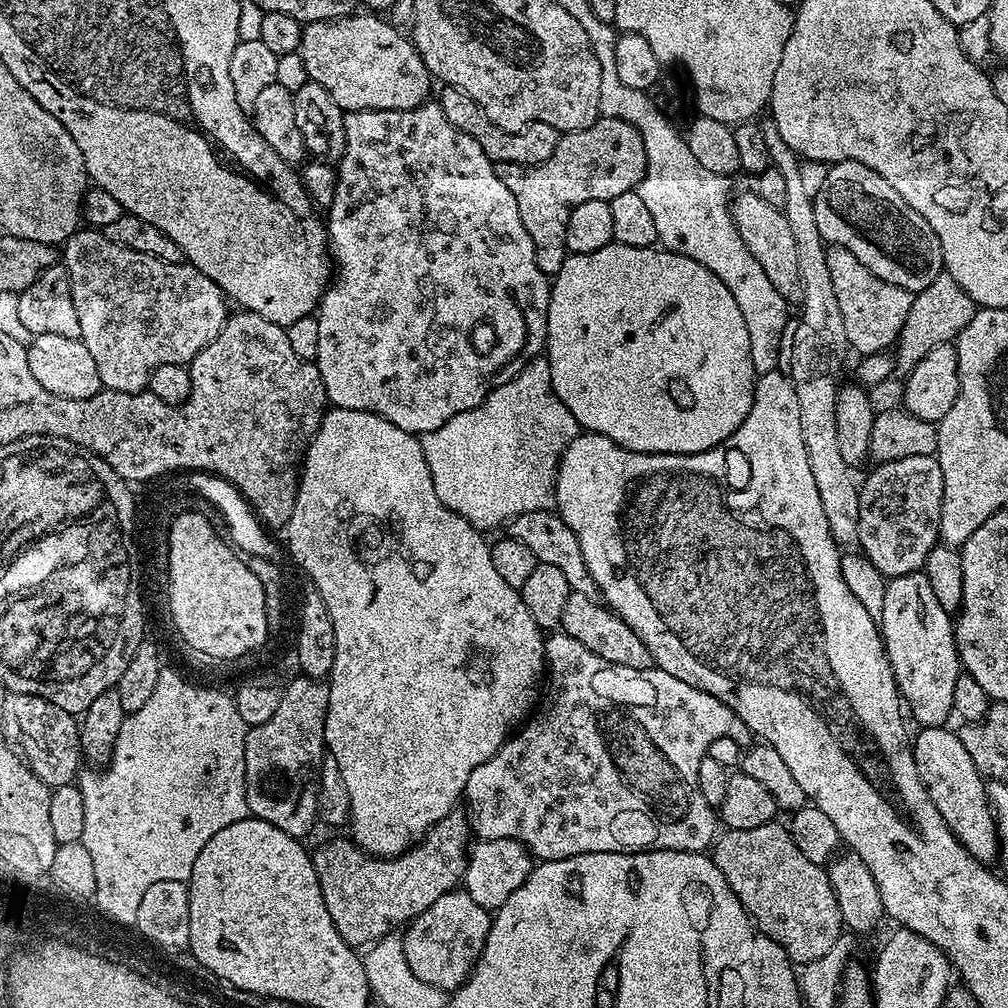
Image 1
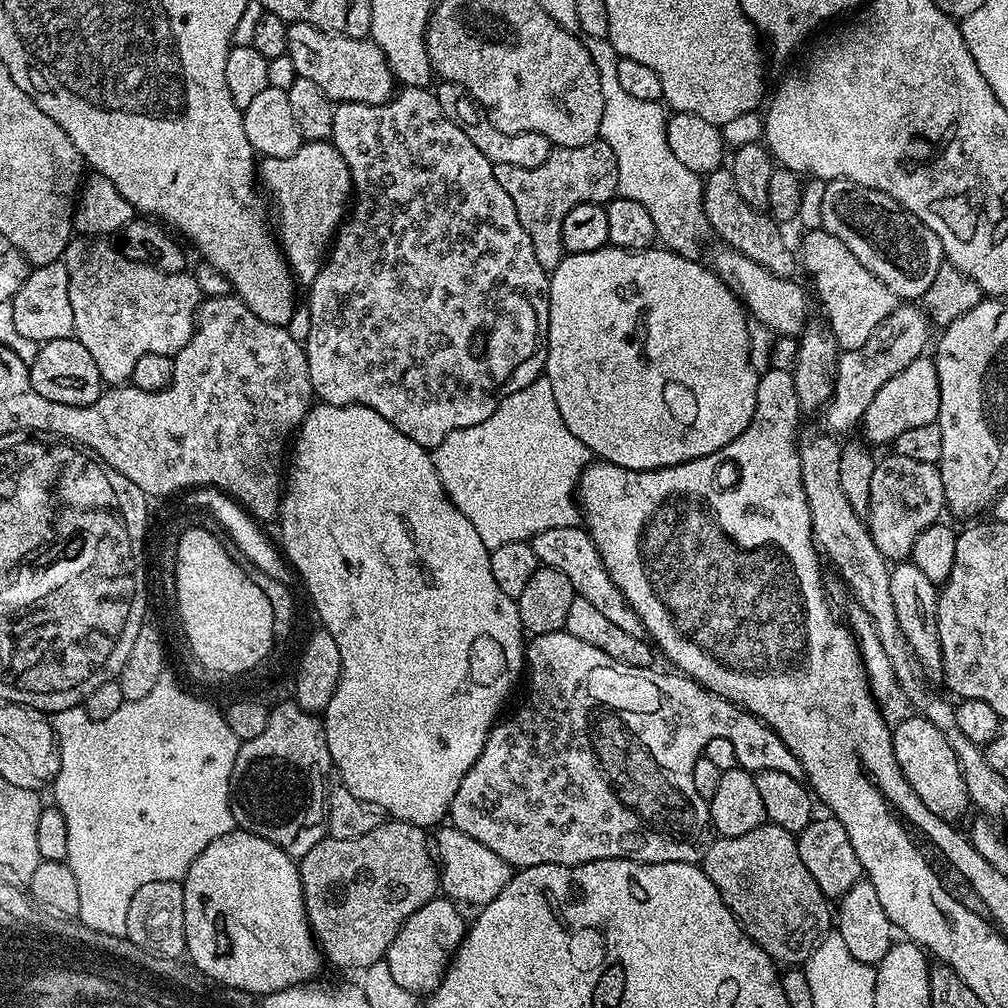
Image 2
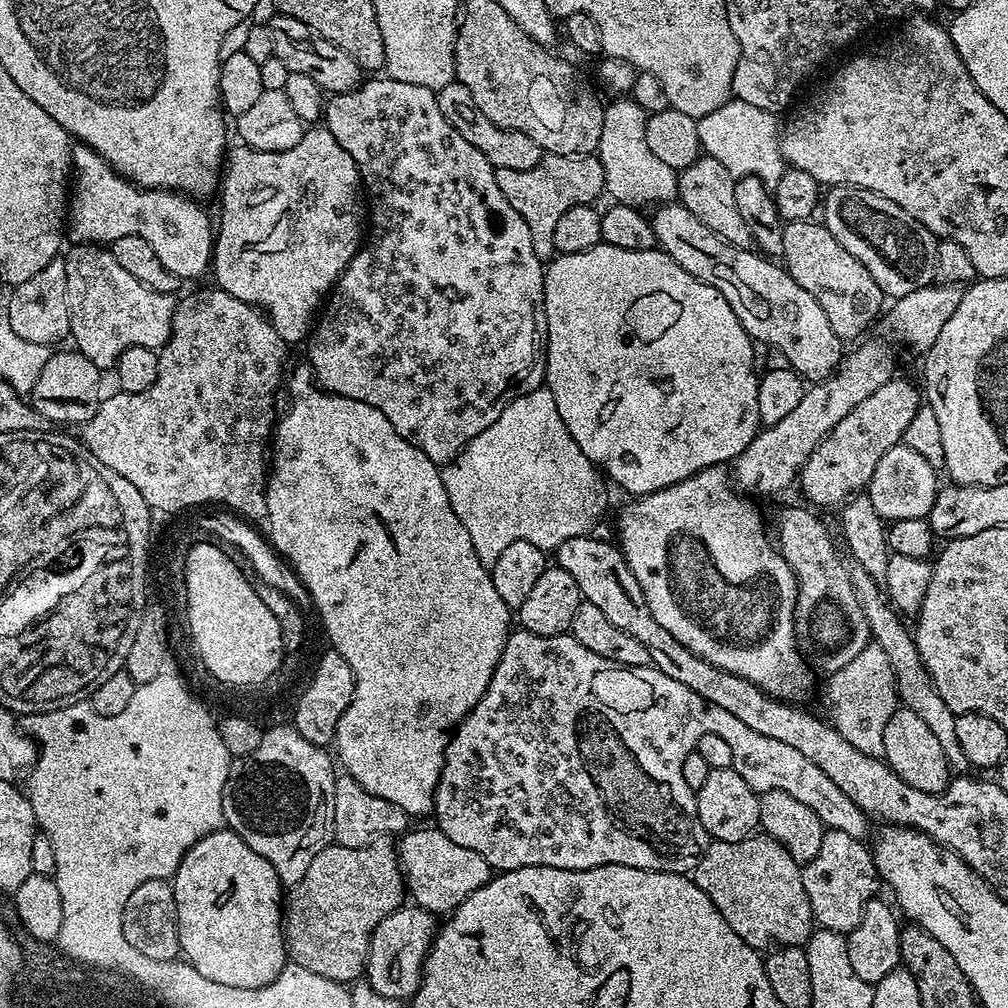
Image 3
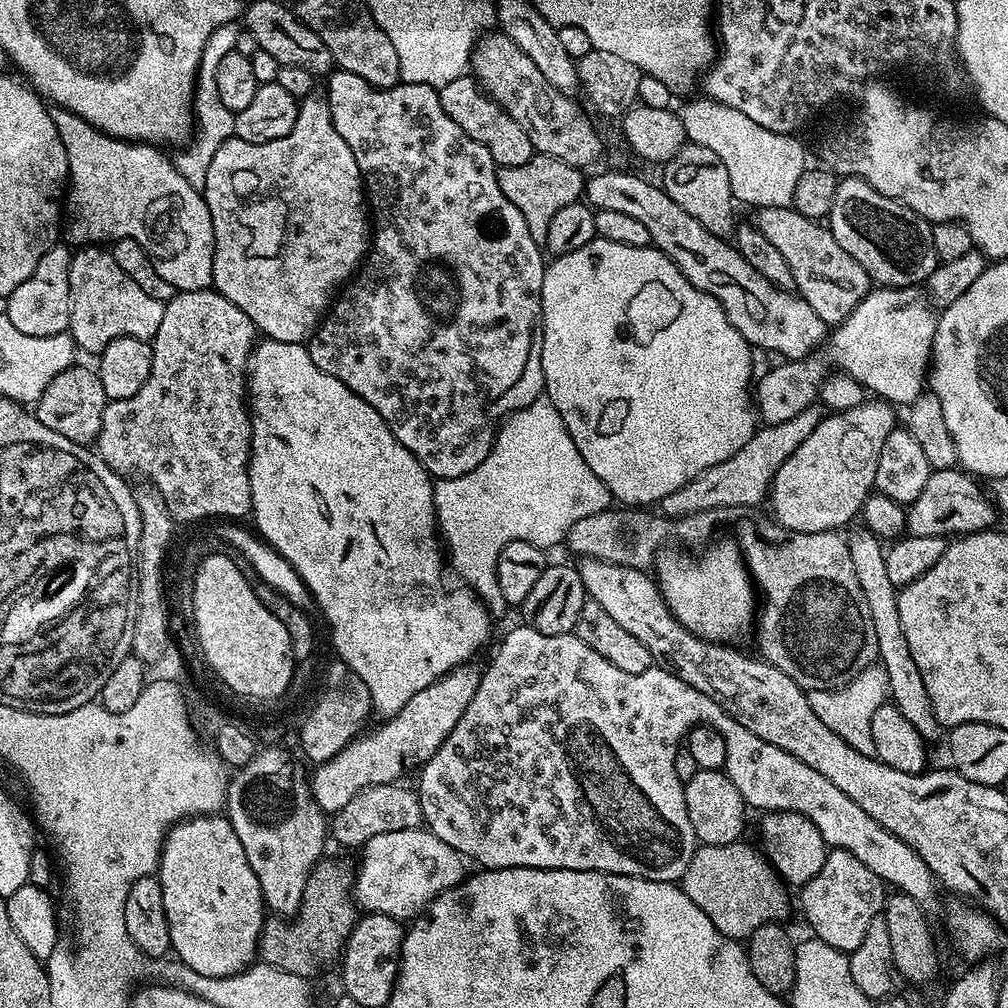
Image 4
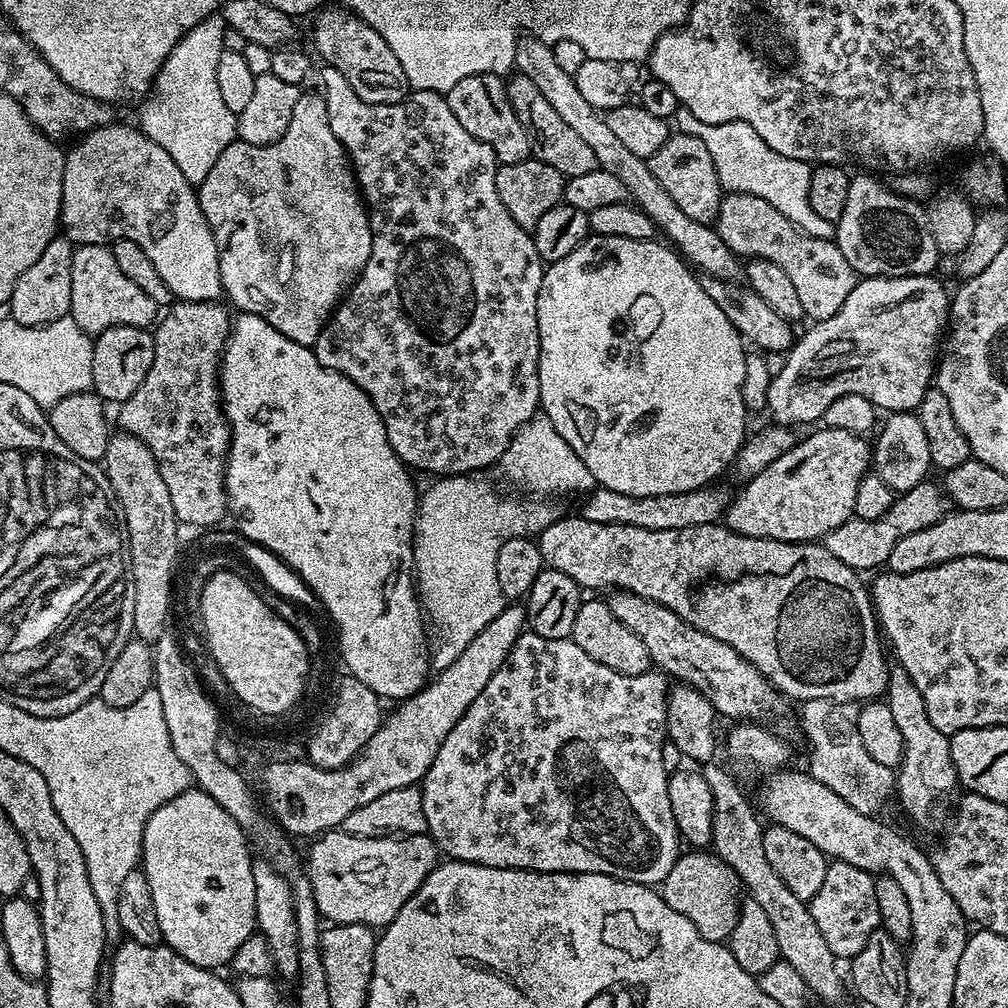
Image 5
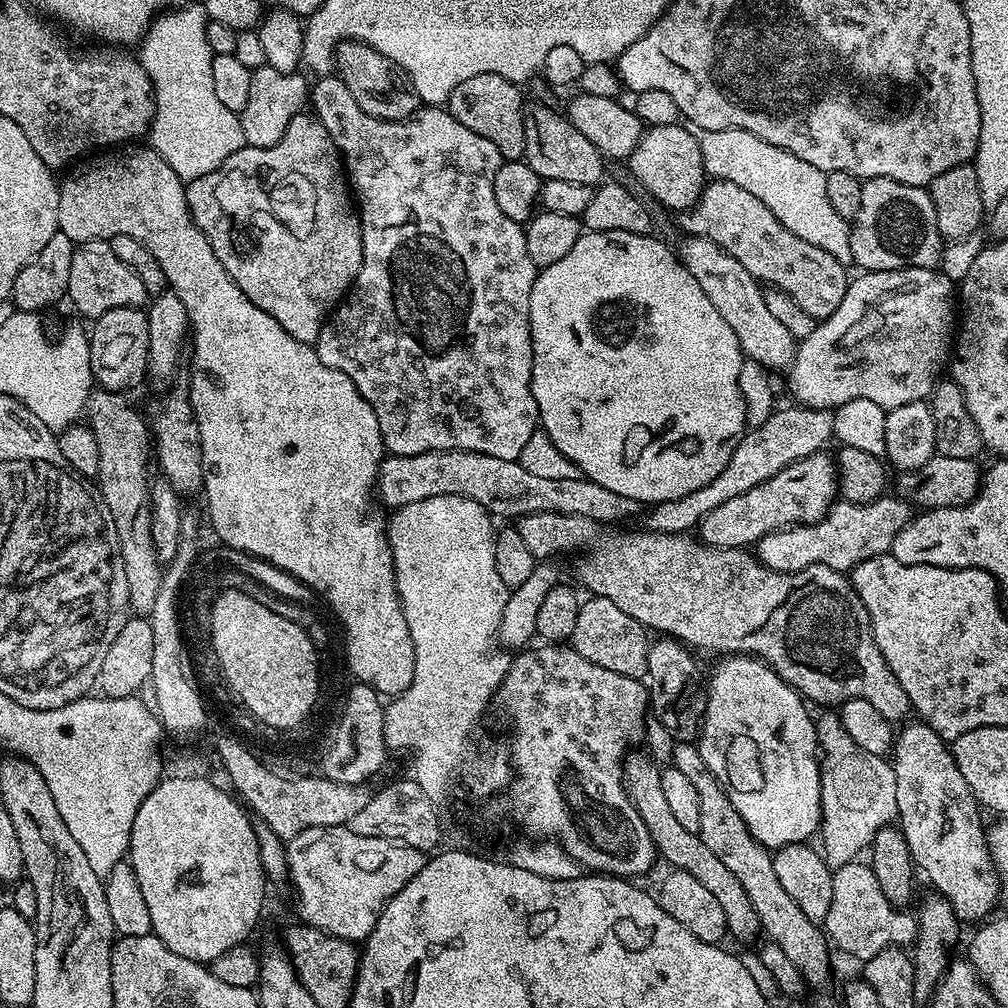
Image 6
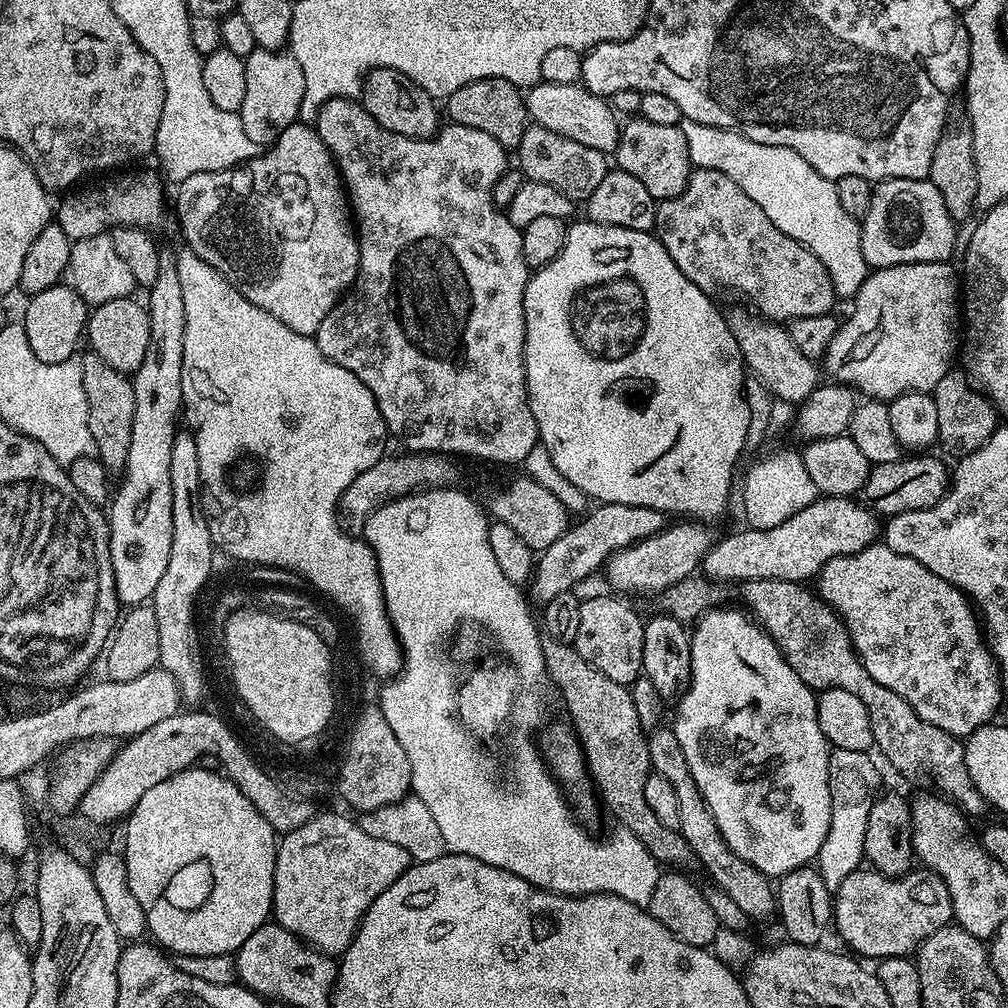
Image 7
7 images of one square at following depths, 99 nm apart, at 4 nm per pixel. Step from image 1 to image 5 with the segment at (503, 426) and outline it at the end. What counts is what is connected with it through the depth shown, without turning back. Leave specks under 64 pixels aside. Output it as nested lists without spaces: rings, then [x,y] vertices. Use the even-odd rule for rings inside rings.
[[[543,414],[531,416],[521,428],[514,433],[510,446],[498,461],[501,468],[514,483],[528,492],[541,492],[544,496],[568,496],[571,492],[587,494],[592,491],[594,481],[586,462],[566,446],[566,438],[554,430],[554,422]],[[452,474],[447,478],[433,479],[436,481],[425,492],[423,489],[419,493],[416,505],[416,519],[412,525],[412,571],[420,607],[423,615],[427,617],[426,632],[430,637],[430,664],[436,670],[450,666],[450,662],[454,662],[454,658],[458,658],[458,654],[462,654],[462,650],[466,650],[466,646],[472,641],[474,634],[478,634],[478,630],[482,630],[482,626],[490,626],[490,622],[494,622],[494,618],[498,618],[500,611],[506,607],[504,595],[498,586],[498,550],[502,550],[502,542],[515,536],[535,537],[544,529],[544,525],[549,519],[547,510],[538,501],[511,500],[508,496],[499,496],[486,481],[476,479],[480,478],[472,474]]]

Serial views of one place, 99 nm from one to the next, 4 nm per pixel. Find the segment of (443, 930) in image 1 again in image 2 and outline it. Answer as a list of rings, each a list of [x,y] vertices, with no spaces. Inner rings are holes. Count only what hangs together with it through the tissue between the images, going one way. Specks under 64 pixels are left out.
[[[437,898],[426,902],[394,934],[394,942],[390,942],[386,963],[394,982],[402,986],[402,990],[417,994],[431,994],[436,989],[448,969],[452,955],[460,949],[460,943],[466,935],[466,919],[453,901]]]

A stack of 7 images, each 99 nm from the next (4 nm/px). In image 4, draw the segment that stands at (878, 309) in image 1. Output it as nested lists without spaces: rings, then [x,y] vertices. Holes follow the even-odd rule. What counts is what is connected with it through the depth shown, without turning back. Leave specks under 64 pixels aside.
[[[766,206],[755,214],[757,230],[770,246],[778,246],[782,258],[786,258],[786,266],[790,266],[790,274],[794,274],[795,291],[826,326],[842,323],[858,302],[868,297],[870,281],[866,270],[862,270],[862,266],[858,266],[842,246],[838,246],[831,228],[798,214],[793,207]]]

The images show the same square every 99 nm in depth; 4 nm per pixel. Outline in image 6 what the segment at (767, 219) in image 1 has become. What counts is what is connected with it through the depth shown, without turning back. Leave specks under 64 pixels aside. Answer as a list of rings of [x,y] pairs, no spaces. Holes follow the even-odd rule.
[[[683,123],[648,128],[632,155],[627,157],[627,164],[637,182],[662,207],[673,208],[676,214],[683,214],[694,207],[704,193],[706,173],[700,143],[696,140],[696,132]]]

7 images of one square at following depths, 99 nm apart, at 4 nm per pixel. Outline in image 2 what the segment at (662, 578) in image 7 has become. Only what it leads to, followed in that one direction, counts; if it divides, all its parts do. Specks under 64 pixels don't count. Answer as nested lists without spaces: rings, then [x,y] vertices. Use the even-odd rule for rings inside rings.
[[[925,354],[914,358],[906,370],[898,370],[878,394],[870,401],[870,406],[866,406],[866,414],[862,421],[864,428],[863,439],[869,445],[876,444],[891,445],[898,434],[903,434],[906,430],[914,430],[914,426],[926,426],[935,424],[940,419],[940,387],[938,386],[938,370],[935,359],[931,355]]]

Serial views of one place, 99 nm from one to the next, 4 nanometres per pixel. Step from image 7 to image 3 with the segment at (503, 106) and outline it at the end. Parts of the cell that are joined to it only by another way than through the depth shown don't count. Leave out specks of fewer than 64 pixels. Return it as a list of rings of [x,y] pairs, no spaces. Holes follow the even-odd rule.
[[[453,82],[442,86],[436,92],[436,101],[438,110],[442,110],[442,118],[446,118],[446,122],[450,122],[450,126],[454,126],[454,130],[458,130],[458,134],[462,134],[462,138],[466,138],[466,142],[470,142],[470,146],[482,150],[482,154],[486,154],[486,158],[493,168],[530,170],[534,166],[538,166],[538,162],[542,158],[542,150],[538,146],[538,142],[534,142],[534,138],[526,138],[526,134],[522,134],[518,130],[510,130],[490,122],[490,118],[486,118],[486,114],[482,114],[482,110],[478,110],[470,90],[464,84]]]

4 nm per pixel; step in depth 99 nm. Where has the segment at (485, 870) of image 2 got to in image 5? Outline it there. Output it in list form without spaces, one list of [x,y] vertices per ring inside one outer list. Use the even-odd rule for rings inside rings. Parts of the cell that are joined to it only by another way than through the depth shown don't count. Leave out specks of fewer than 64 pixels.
[[[329,830],[311,841],[312,849],[306,852],[306,871],[310,878],[310,886],[314,890],[314,902],[318,906],[321,917],[332,924],[364,924],[373,930],[382,930],[406,906],[413,894],[426,882],[426,878],[436,869],[438,849],[432,837],[400,836],[389,838],[358,838],[346,834],[342,830]]]

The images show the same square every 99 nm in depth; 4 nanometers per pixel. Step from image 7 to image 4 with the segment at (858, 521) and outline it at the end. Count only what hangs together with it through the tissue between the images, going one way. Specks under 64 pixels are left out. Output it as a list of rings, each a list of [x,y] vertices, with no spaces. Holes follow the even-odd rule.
[[[959,467],[950,470],[934,470],[926,478],[926,486],[922,486],[922,494],[907,505],[907,535],[910,536],[943,536],[959,538],[969,532],[982,532],[993,527],[998,520],[996,505],[992,503],[989,493],[984,492],[976,484],[969,473]]]

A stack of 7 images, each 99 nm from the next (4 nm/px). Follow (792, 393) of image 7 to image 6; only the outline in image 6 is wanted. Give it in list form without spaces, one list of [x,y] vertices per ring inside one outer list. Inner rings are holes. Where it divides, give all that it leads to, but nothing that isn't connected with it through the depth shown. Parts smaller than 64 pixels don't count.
[[[685,235],[684,241],[678,247],[680,261],[694,274],[698,286],[706,293],[706,298],[714,302],[714,310],[726,318],[730,330],[740,343],[740,351],[745,357],[760,363],[767,370],[784,370],[791,365],[796,356],[797,341],[793,340],[790,330],[782,326],[770,314],[764,297],[765,289],[760,281],[754,279],[750,270],[738,262],[725,248],[719,248],[705,236]]]

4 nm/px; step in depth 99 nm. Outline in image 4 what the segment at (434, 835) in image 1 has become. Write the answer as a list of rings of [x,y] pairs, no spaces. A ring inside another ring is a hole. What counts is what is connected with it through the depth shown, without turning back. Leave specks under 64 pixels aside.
[[[321,859],[312,867],[300,910],[295,916],[288,919],[272,914],[265,919],[258,945],[258,956],[263,963],[312,978],[319,964],[341,959],[344,943],[358,919],[358,908],[354,903],[354,868],[344,860],[328,859]]]

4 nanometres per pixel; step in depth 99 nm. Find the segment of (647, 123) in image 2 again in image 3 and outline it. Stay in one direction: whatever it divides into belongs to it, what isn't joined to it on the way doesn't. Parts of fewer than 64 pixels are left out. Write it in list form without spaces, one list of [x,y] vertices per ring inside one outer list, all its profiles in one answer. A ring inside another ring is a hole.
[[[616,98],[616,101],[605,103],[604,121],[602,122],[602,138],[598,155],[604,167],[604,186],[607,195],[615,203],[630,204],[633,206],[659,206],[675,201],[678,196],[678,172],[677,169],[666,166],[655,154],[650,152],[650,145],[646,142],[646,122],[649,113],[642,110],[631,98]]]

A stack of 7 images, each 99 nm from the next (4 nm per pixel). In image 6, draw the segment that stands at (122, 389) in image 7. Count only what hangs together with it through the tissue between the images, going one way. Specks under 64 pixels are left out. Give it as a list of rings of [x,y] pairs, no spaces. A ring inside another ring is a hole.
[[[97,387],[86,401],[86,423],[91,428],[94,438],[98,438],[98,487],[104,505],[116,527],[116,537],[120,543],[120,557],[126,570],[128,587],[128,606],[135,615],[147,617],[154,610],[158,599],[158,590],[162,579],[162,561],[156,551],[152,537],[152,489],[148,480],[148,456],[150,460],[150,424],[140,417],[140,412],[128,401],[122,392],[111,392]]]

